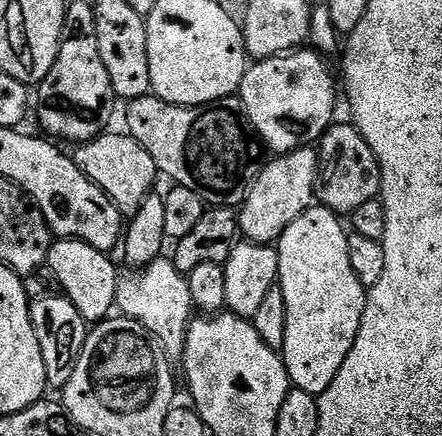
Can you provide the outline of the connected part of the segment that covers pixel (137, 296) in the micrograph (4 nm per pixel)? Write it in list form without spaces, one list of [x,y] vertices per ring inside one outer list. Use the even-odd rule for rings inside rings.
[[[159,259],[137,271],[130,271],[118,283],[117,312],[139,321],[162,344],[166,356],[171,359],[181,358],[186,346],[186,332],[190,330],[190,322],[196,313],[186,279],[187,274],[180,272],[173,260]]]

